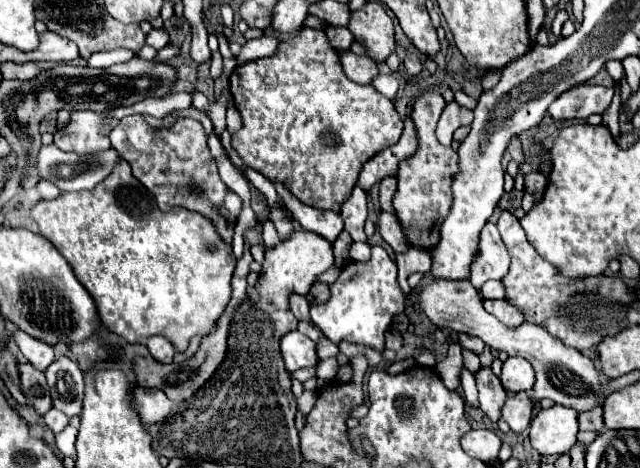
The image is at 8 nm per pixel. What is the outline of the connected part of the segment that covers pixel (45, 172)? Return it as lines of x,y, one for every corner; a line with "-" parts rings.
47,145
47,147
41,147
39,151
37,169
41,179
55,183
61,191
81,191
81,189
93,189
99,181
107,179
119,161
121,161
121,155
115,149
105,149
103,153
91,153
83,157
77,153
65,153
55,145

